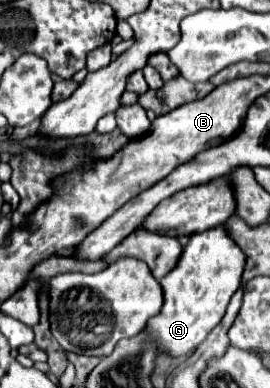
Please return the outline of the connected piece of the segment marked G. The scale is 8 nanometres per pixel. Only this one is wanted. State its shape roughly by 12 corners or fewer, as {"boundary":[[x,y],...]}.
{"boundary":[[225,225],[189,235],[145,331],[187,355],[223,319],[245,253]]}

